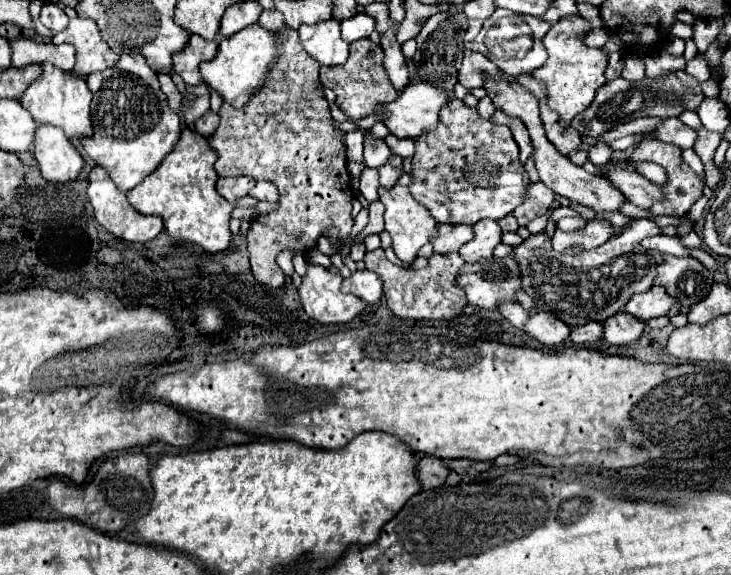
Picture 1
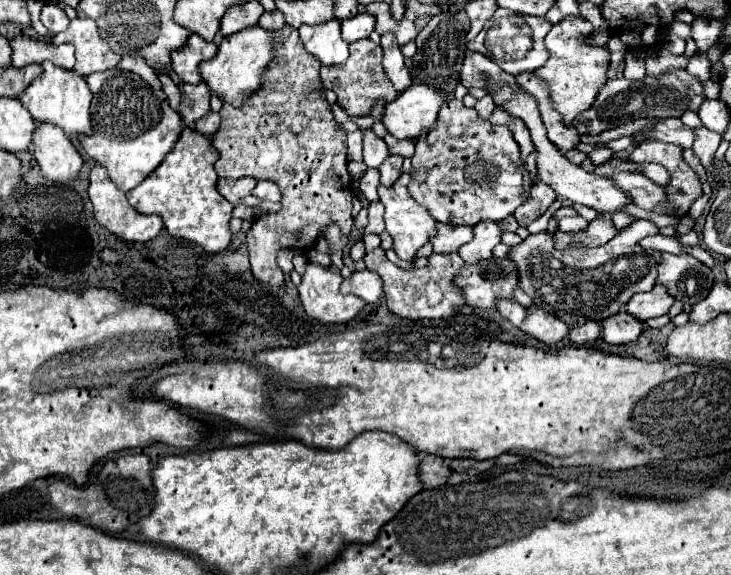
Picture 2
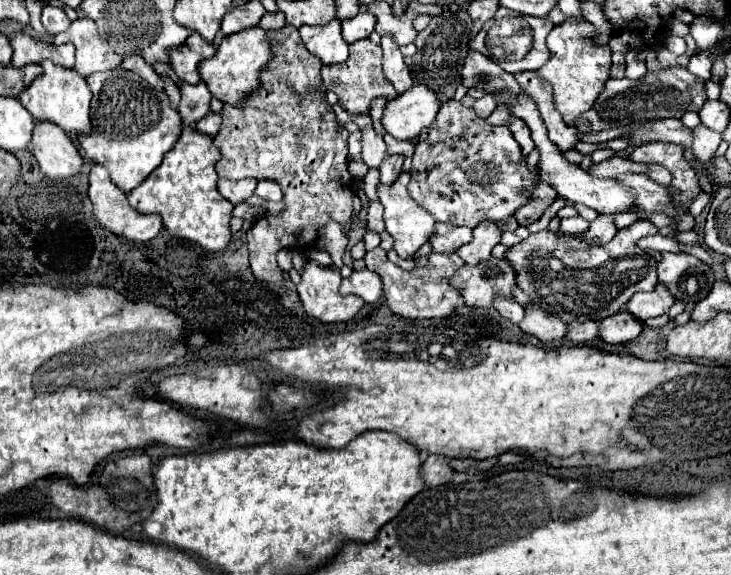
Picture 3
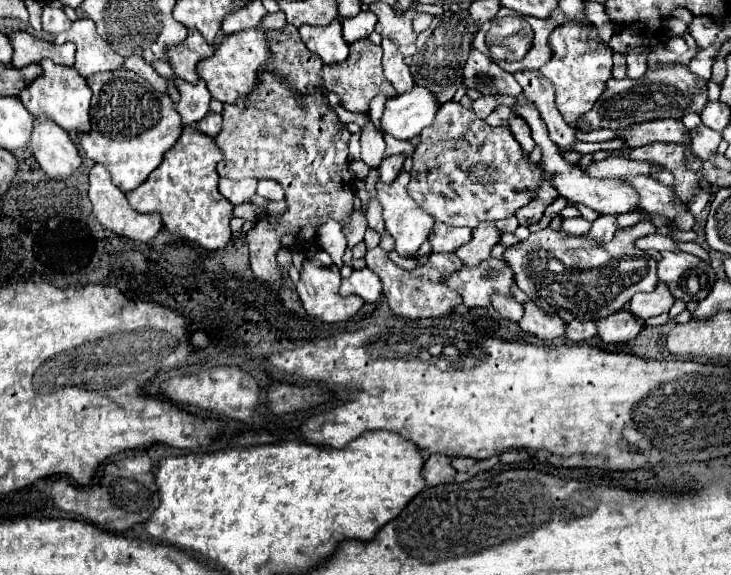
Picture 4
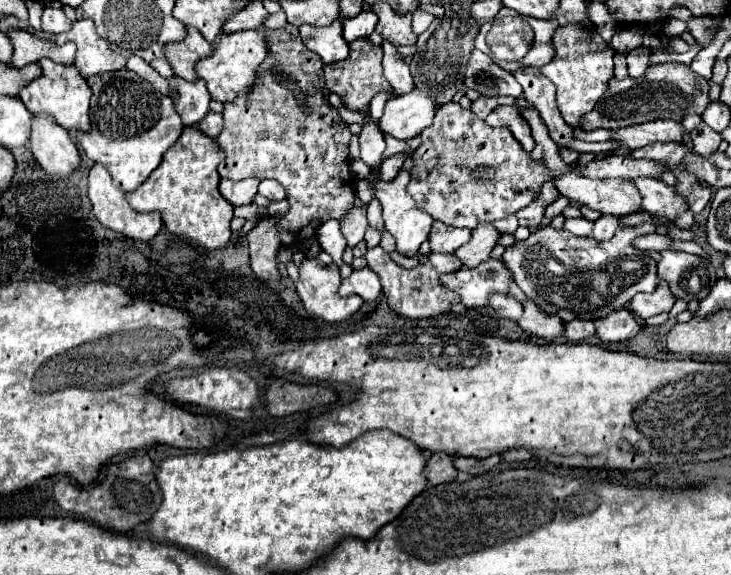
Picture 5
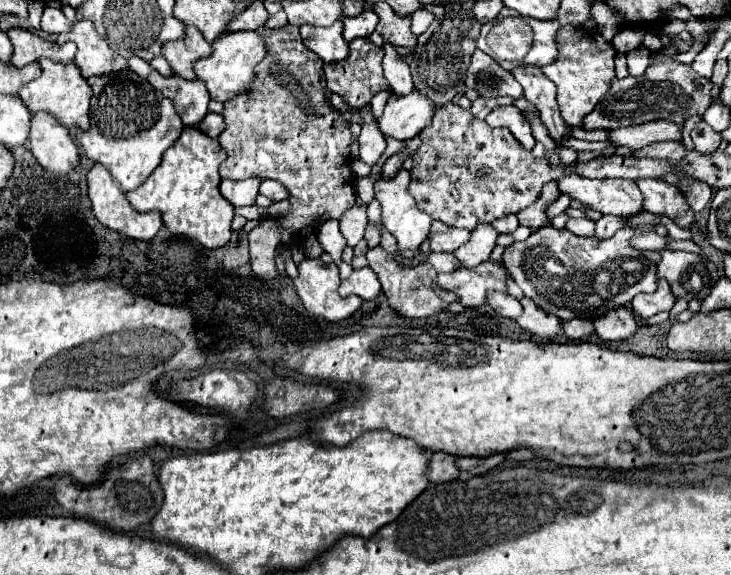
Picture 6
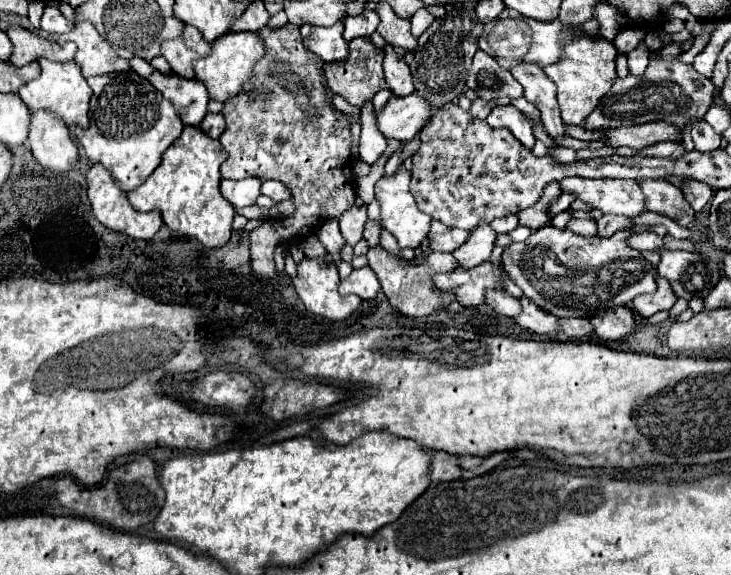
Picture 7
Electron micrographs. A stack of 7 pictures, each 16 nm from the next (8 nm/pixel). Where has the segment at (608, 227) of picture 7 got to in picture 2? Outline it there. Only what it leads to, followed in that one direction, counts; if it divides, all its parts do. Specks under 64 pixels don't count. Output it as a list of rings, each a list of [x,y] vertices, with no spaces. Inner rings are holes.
[[[598,216],[594,222],[590,222],[590,226],[584,232],[576,232],[576,234],[556,232],[556,244],[558,244],[558,248],[562,248],[570,242],[582,242],[588,248],[592,248],[592,246],[600,246],[600,244],[612,240],[614,234],[616,234],[616,228],[612,224],[612,218],[610,216]]]

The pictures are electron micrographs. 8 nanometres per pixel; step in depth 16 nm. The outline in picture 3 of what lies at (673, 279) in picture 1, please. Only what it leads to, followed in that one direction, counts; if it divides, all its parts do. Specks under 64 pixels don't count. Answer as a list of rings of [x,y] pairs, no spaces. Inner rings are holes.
[[[664,252],[658,262],[658,282],[666,284],[676,300],[704,300],[714,284],[714,272],[702,260],[690,254]]]

